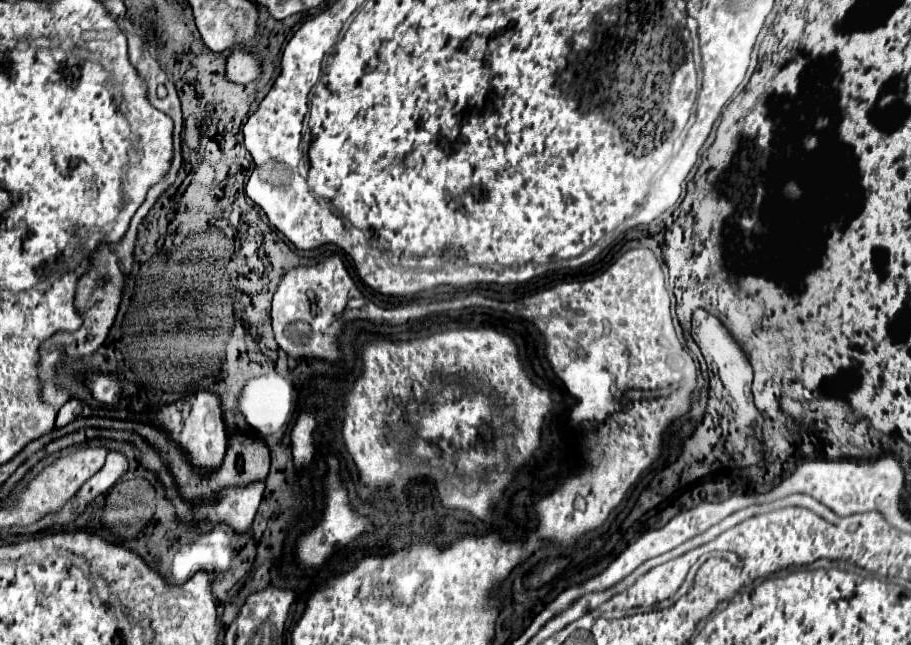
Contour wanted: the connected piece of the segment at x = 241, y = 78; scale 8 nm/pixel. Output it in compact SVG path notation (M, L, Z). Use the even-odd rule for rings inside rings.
M235 50L227 58L227 78L239 84L253 82L261 72L261 62L257 56L247 54L243 50Z

